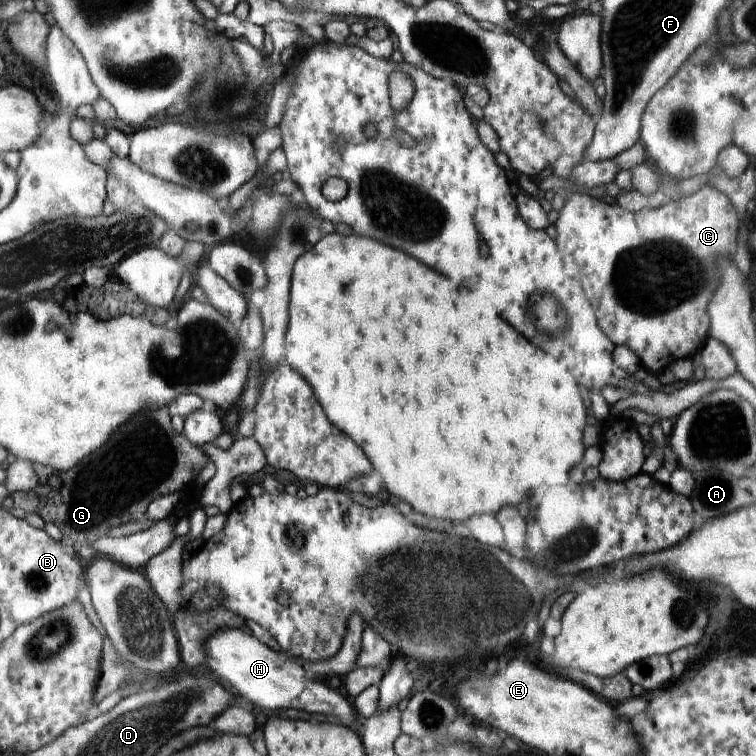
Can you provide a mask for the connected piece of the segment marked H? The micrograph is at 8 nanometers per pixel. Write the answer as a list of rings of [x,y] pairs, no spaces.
[[[225,628],[214,631],[205,642],[205,659],[209,667],[216,672],[216,677],[222,681],[230,682],[242,696],[245,696],[262,706],[262,708],[298,708],[306,712],[320,712],[320,714],[332,714],[336,718],[348,720],[348,724],[356,721],[356,714],[352,714],[350,699],[342,698],[335,690],[326,688],[324,684],[308,678],[316,678],[310,673],[302,676],[300,666],[290,663],[289,656],[282,650],[276,651],[267,647],[256,639],[254,635],[248,634],[243,628]]]

